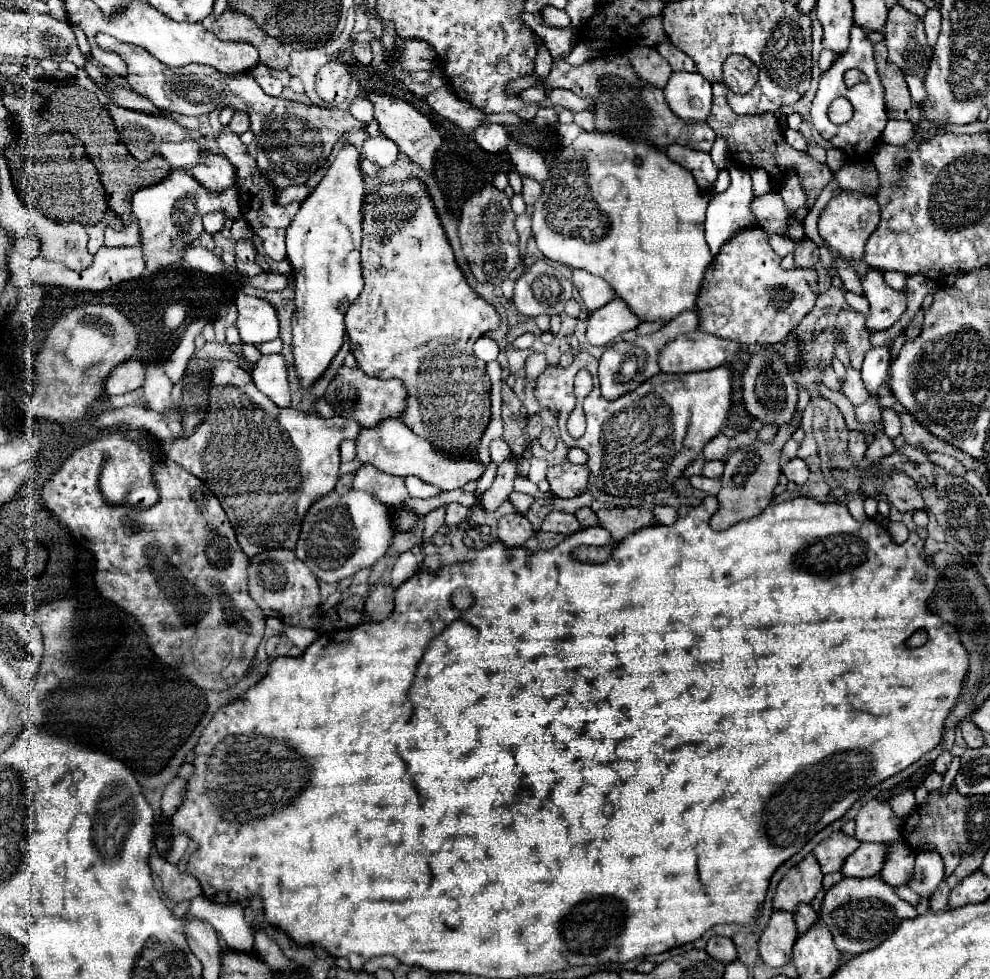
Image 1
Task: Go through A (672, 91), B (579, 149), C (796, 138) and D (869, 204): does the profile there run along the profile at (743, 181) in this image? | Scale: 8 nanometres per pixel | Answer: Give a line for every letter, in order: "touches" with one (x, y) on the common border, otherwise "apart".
A: apart
B: touches (704, 229)
C: apart
D: apart

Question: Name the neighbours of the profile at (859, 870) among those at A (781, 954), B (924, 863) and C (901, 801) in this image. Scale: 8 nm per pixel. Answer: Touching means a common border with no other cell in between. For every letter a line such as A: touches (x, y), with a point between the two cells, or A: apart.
A: apart
B: apart
C: apart

